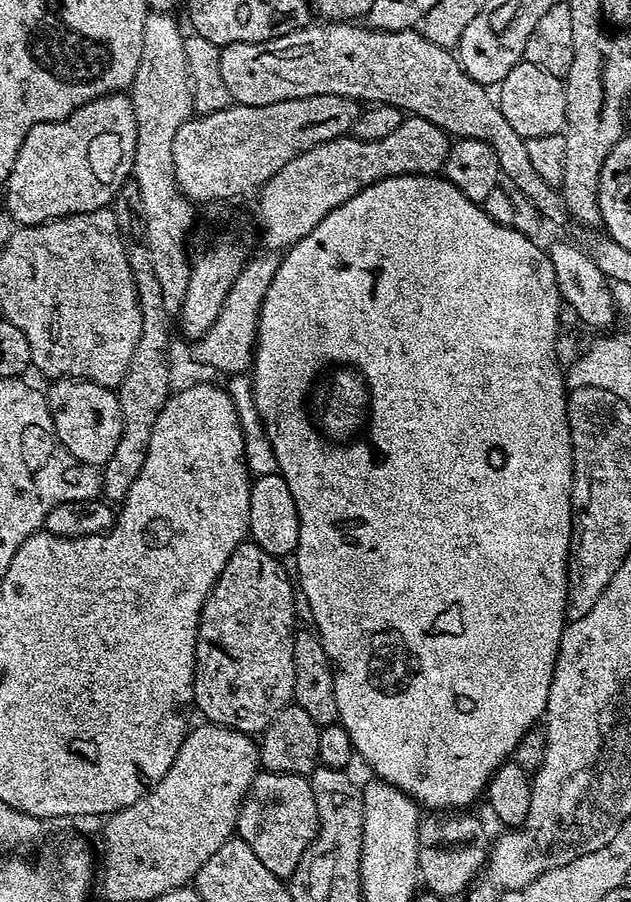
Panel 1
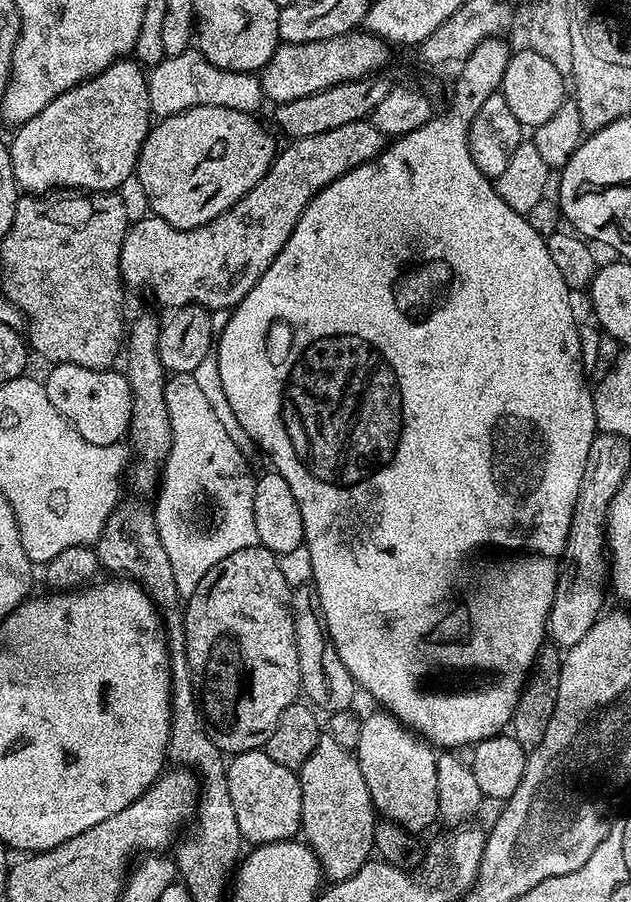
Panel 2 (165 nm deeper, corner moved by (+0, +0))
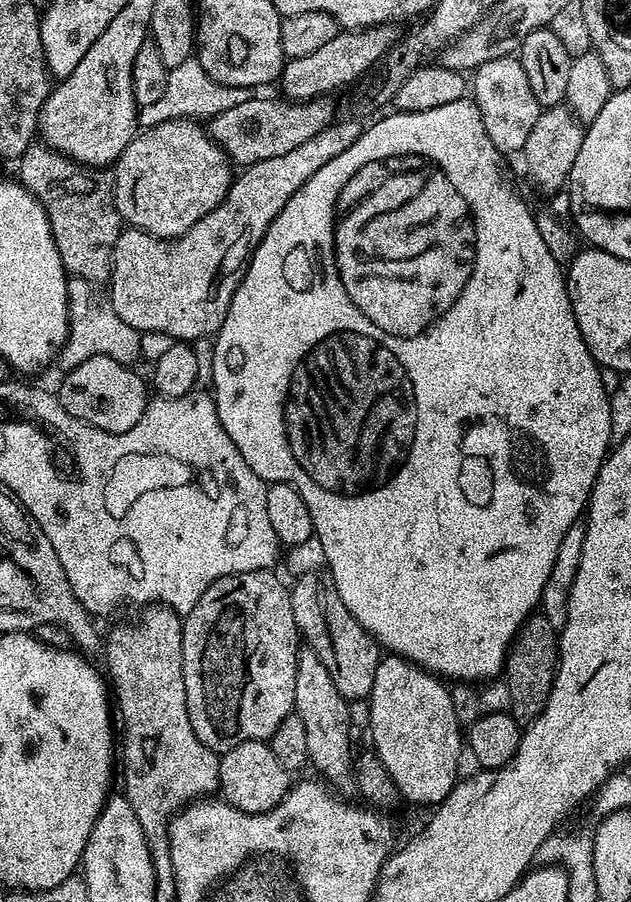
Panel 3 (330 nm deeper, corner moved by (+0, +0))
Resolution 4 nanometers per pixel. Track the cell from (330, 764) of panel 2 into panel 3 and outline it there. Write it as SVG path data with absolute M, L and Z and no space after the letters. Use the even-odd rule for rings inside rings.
M301 647L300 654L296 658L296 677L294 678L294 710L298 718L302 718L306 726L306 750L311 767L317 768L321 772L319 775L333 789L351 789L354 784L354 751L352 752L352 732L348 727L352 724L352 716L348 713L349 701L344 699L342 694L338 694L338 686L334 686L334 678L330 678L330 670L326 670L322 658L312 648Z

